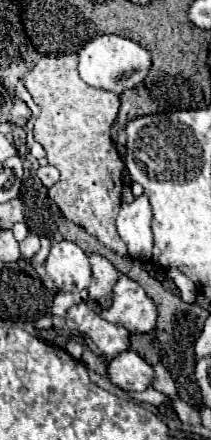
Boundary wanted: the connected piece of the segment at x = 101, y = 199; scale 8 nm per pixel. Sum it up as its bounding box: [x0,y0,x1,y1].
[22,54,128,256]

